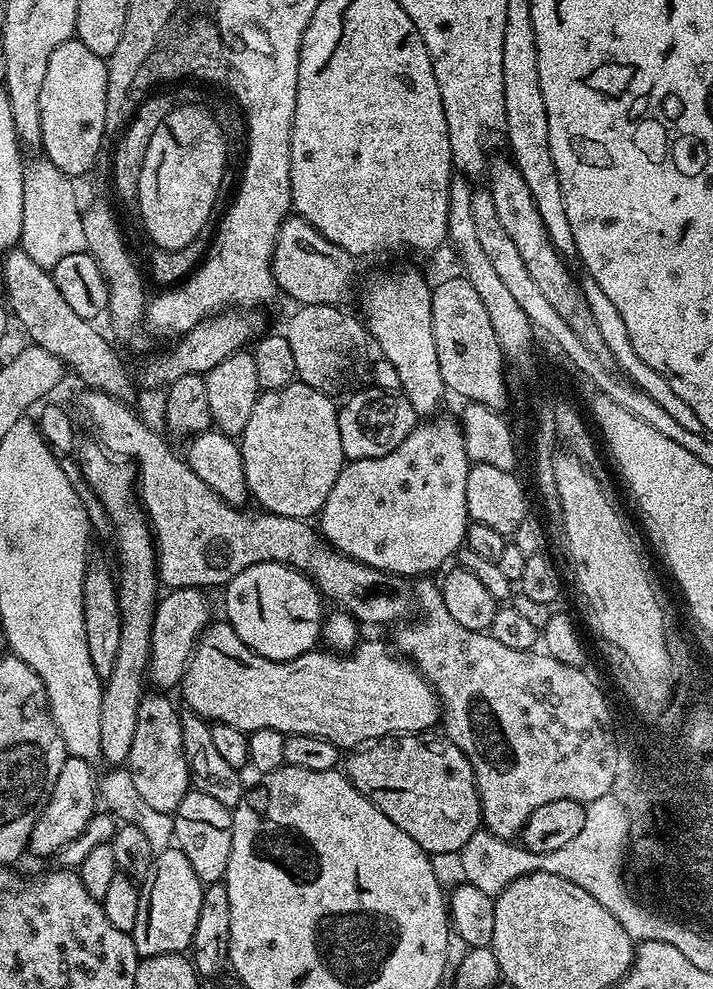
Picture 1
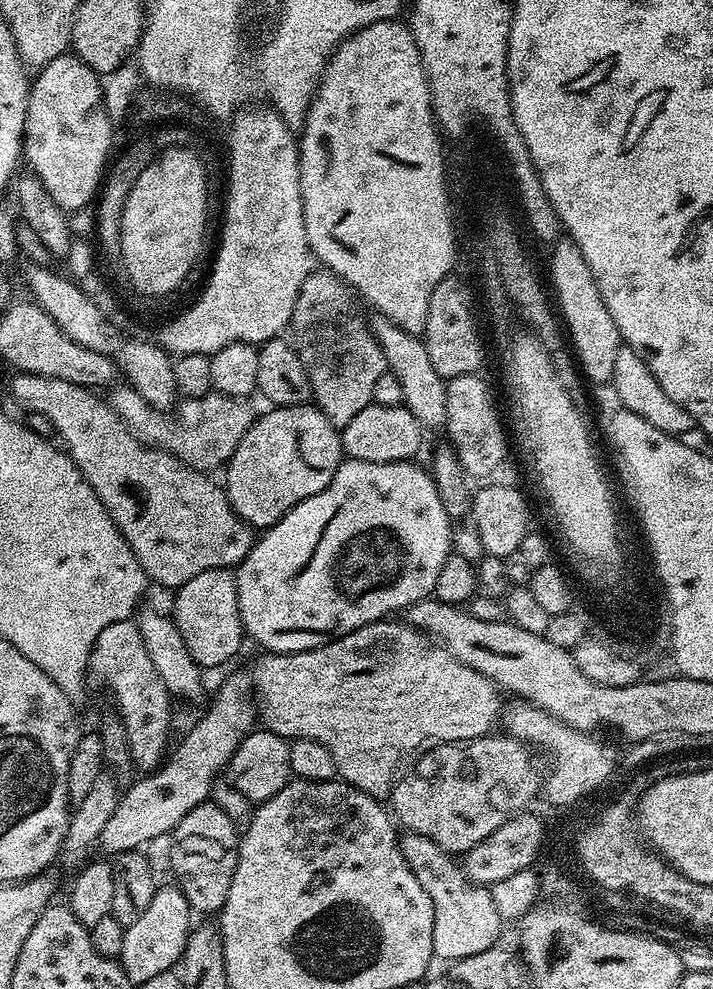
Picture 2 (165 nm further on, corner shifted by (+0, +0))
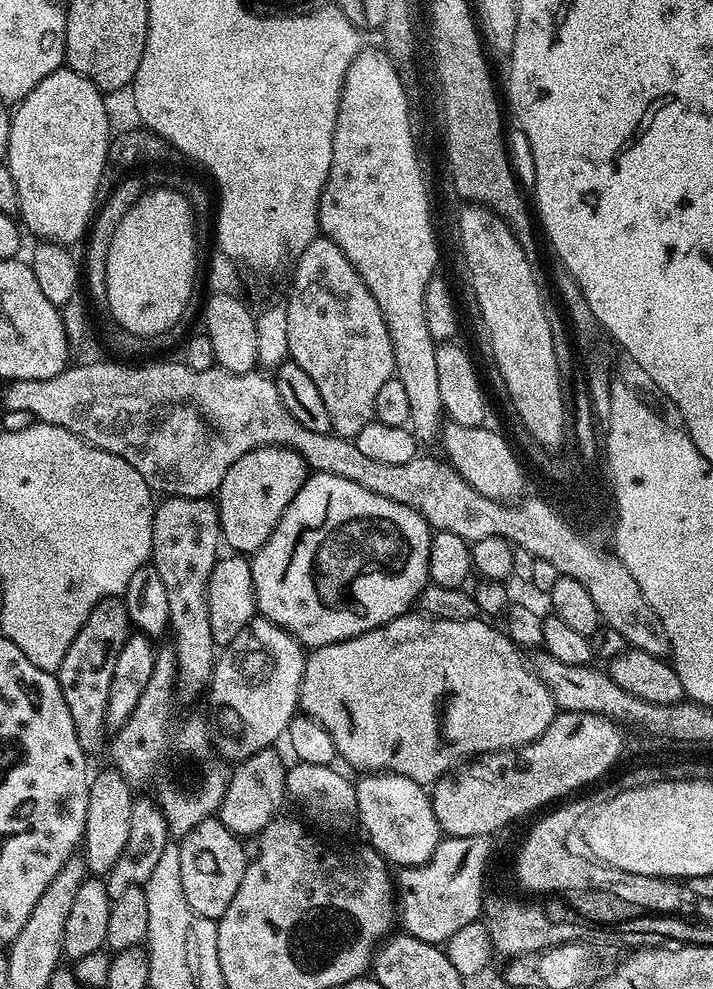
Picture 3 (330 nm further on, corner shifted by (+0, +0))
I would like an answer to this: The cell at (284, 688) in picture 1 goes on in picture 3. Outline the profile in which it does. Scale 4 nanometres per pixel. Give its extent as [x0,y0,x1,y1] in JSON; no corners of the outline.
[298,614,558,786]

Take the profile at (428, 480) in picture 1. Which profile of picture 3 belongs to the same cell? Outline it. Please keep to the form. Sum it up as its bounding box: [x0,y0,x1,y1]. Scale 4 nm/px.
[251,472,434,649]

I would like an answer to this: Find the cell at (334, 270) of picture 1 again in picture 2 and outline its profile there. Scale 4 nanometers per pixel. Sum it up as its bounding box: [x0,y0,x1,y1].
[370,314,448,429]

